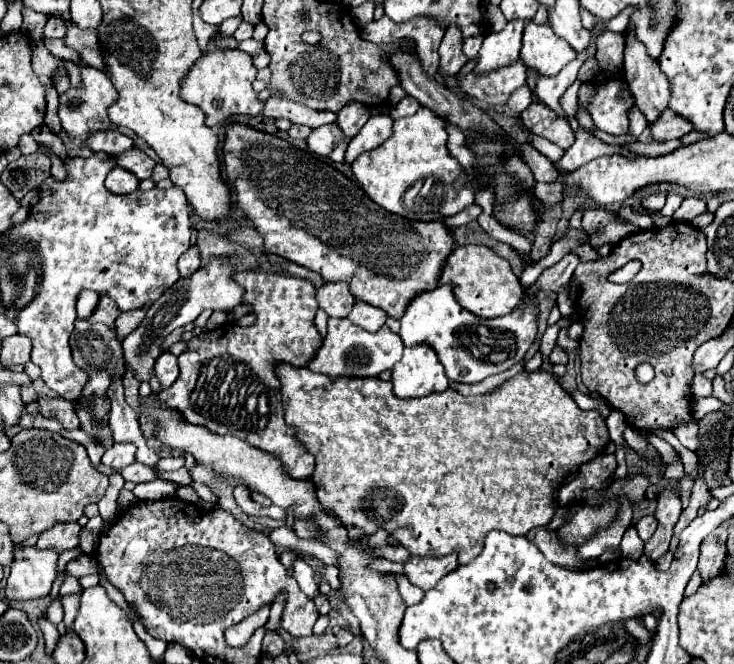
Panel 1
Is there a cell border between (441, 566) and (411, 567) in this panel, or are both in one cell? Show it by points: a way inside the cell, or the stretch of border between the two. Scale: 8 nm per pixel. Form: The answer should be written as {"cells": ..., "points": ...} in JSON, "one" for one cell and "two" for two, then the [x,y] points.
{"cells":"one","points":[[424,561],[422,567]]}

